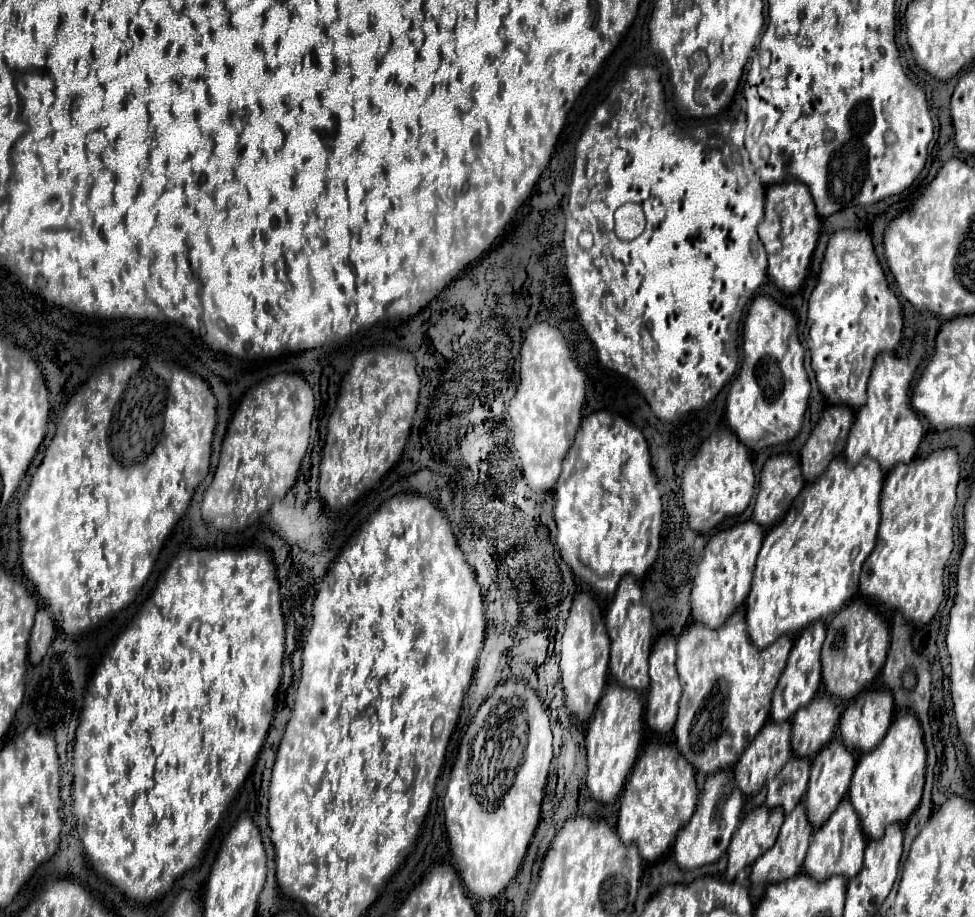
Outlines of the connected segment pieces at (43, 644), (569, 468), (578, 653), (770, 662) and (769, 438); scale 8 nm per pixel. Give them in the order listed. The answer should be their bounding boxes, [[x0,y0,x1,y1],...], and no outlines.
[[29,608,55,666],[553,412,663,598],[561,592,611,724],[673,610,793,776],[725,296,811,452]]

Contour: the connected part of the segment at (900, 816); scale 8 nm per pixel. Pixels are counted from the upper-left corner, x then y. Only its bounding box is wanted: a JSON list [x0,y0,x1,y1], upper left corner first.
[849,714,925,840]

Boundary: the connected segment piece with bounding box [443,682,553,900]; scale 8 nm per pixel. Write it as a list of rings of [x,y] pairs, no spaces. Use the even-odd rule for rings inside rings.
[[[505,682],[503,686],[495,688],[485,704],[481,704],[477,718],[469,724],[469,730],[461,740],[443,800],[445,826],[449,832],[455,868],[469,894],[479,900],[491,900],[499,896],[521,868],[541,816],[541,802],[545,796],[543,788],[547,784],[549,764],[553,758],[551,740],[553,734],[549,728],[549,716],[545,714],[545,710],[541,710],[541,702],[535,690],[521,682]],[[499,704],[507,704],[507,708],[519,708],[519,712],[527,716],[527,748],[523,748],[523,764],[519,764],[519,772],[515,772],[515,784],[511,784],[511,788],[503,792],[503,800],[499,800],[495,808],[479,808],[479,800],[471,796],[471,784],[467,784],[467,756],[471,756],[471,736],[475,736],[475,732],[479,732],[479,728],[487,724],[487,716],[491,716],[491,712],[495,712]]]

